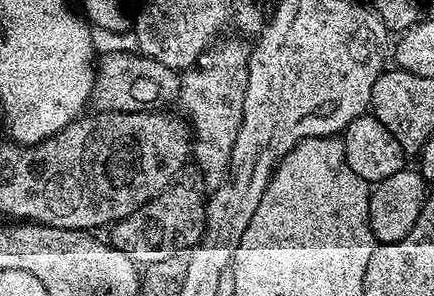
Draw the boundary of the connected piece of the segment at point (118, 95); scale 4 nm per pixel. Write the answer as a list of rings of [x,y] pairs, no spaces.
[[[111,53],[101,55],[95,67],[97,80],[93,83],[92,106],[98,112],[118,111],[119,113],[156,112],[165,109],[168,103],[176,104],[181,94],[182,76],[159,61],[148,59],[140,53]]]

